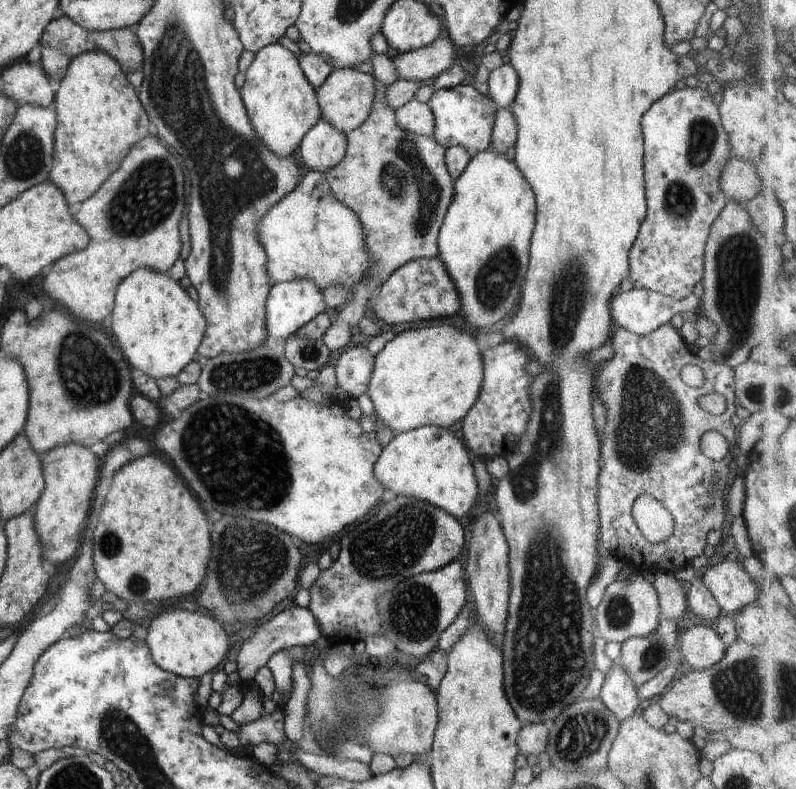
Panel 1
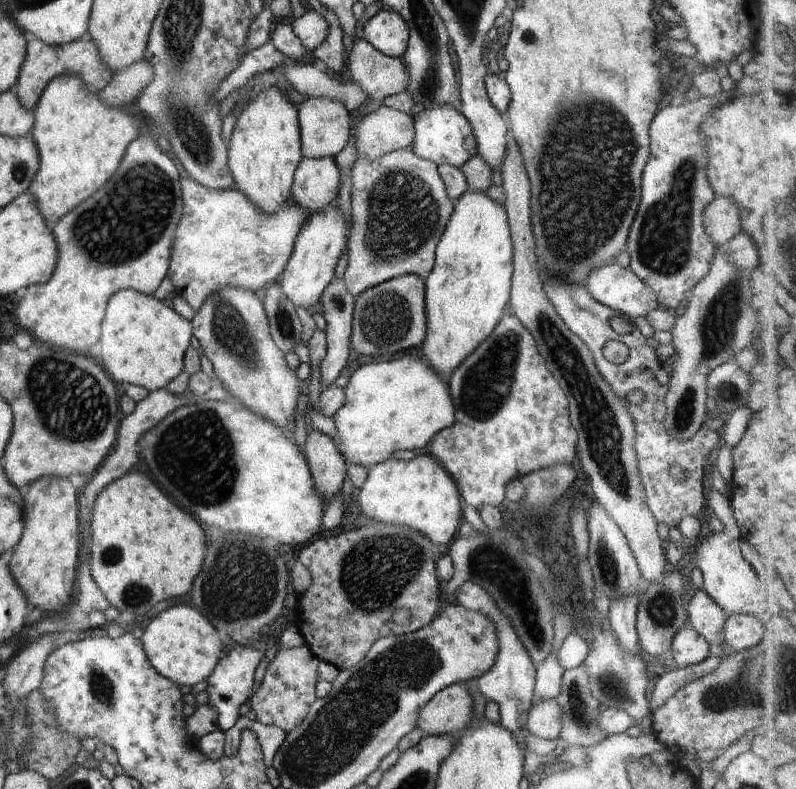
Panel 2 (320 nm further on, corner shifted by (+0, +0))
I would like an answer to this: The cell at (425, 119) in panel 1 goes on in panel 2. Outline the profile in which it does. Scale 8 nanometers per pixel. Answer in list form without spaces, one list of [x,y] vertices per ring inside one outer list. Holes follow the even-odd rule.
[[[381,105],[354,124],[354,144],[358,156],[378,160],[385,154],[408,148],[414,140],[412,115]]]

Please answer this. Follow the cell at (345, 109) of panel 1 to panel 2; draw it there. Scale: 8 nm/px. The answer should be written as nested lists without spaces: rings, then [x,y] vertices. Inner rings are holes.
[[[309,97],[302,104],[299,104],[297,113],[303,158],[334,158],[336,154],[348,144],[352,117],[345,109],[345,106],[341,102],[338,102],[337,99],[328,97]]]

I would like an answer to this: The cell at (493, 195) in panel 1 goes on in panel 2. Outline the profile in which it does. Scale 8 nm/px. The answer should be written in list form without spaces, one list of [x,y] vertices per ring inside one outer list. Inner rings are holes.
[[[468,190],[460,198],[454,200],[454,212],[447,222],[446,230],[439,240],[435,248],[435,263],[430,274],[424,279],[425,282],[425,315],[426,315],[426,330],[425,339],[422,343],[422,352],[427,365],[432,367],[432,370],[438,375],[448,376],[451,372],[460,366],[467,356],[470,356],[481,342],[486,340],[492,334],[498,321],[503,317],[508,306],[511,293],[511,278],[513,275],[513,242],[512,233],[509,227],[509,220],[505,208],[500,204],[492,201],[486,193]]]

